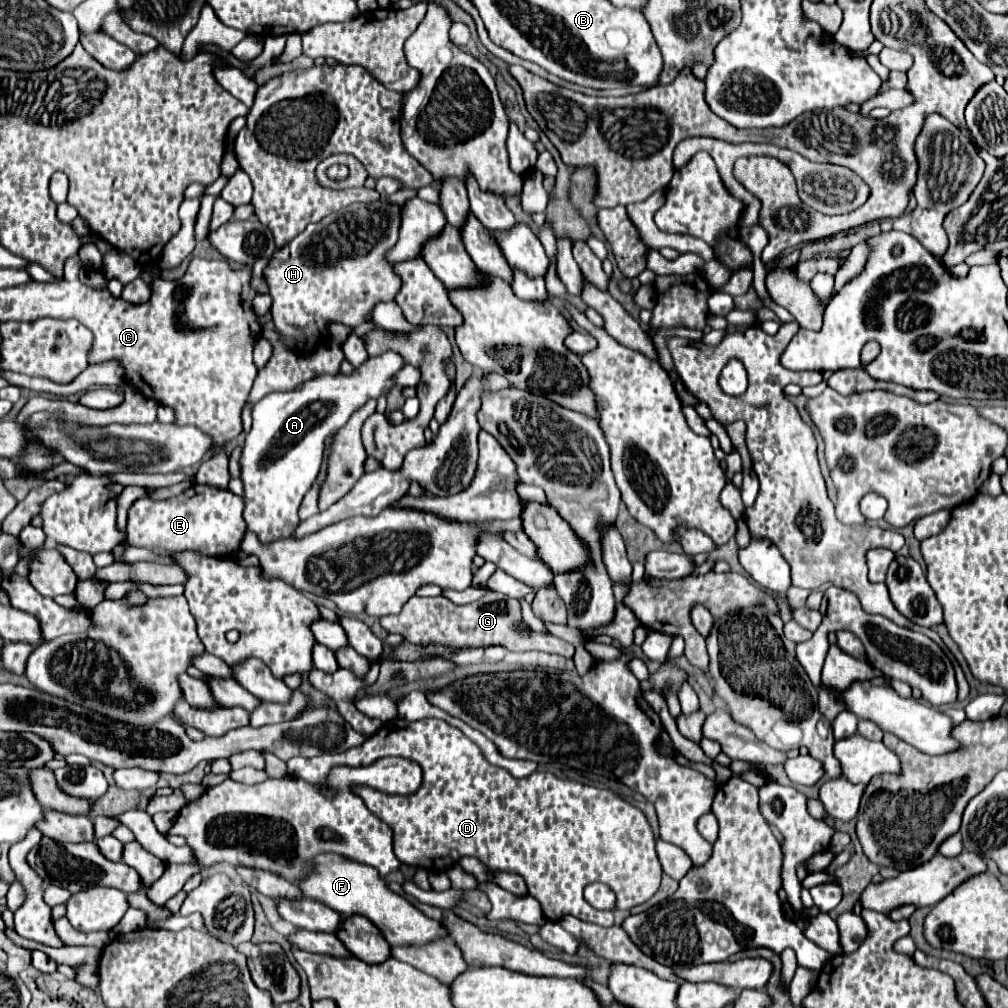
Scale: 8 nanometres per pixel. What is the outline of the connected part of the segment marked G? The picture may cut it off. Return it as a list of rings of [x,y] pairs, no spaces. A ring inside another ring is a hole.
[[[487,591],[481,599],[455,605],[445,597],[417,597],[413,595],[399,615],[381,617],[383,629],[387,633],[399,633],[409,643],[453,643],[453,647],[489,647],[501,645],[509,651],[545,651],[545,653],[559,653],[565,657],[575,655],[575,645],[563,641],[551,633],[535,635],[535,633],[521,633],[515,629],[515,623],[521,619],[521,605],[517,599],[509,599],[501,593]]]

